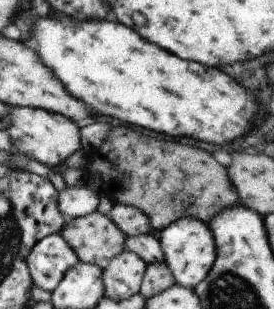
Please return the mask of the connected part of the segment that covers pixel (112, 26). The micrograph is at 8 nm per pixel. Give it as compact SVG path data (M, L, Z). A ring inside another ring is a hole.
M38 17L24 45L54 73L70 97L96 113L118 117L150 131L176 137L188 135L222 145L240 137L258 111L252 95L222 71L182 61L140 39L120 23L88 19L64 25L54 17Z

